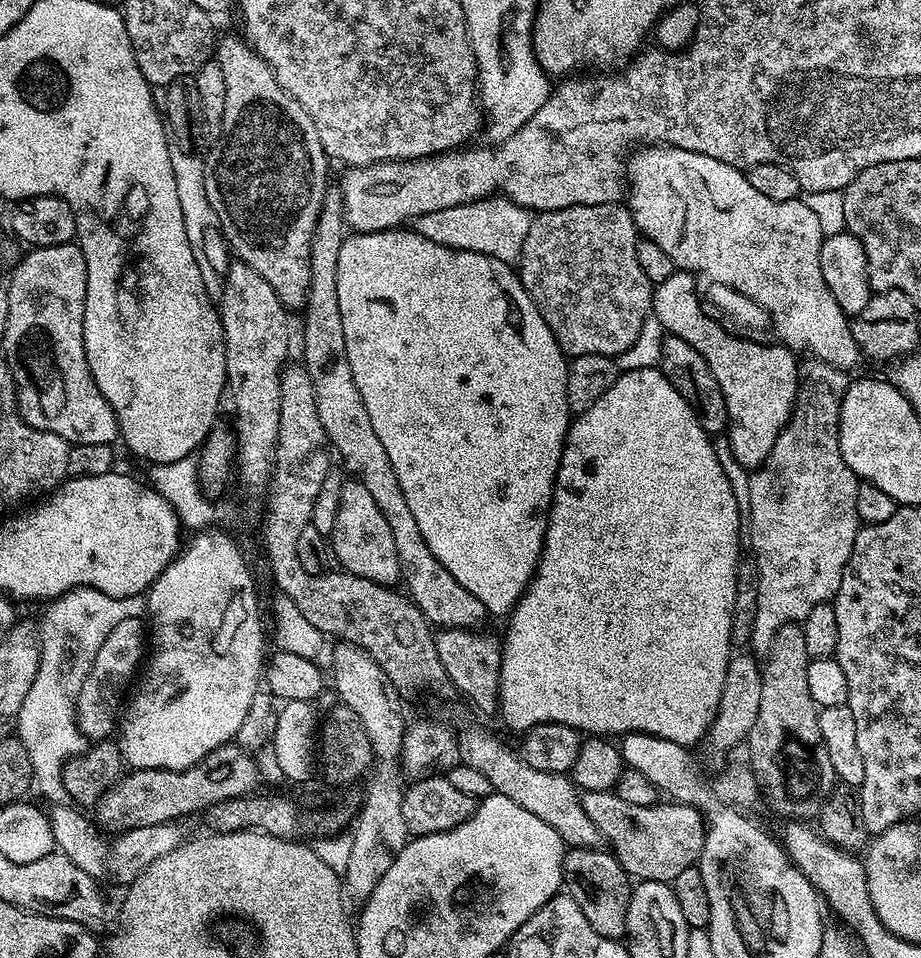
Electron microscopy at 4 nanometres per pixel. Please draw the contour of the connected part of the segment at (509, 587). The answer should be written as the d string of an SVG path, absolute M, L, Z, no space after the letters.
M389 230L387 232L361 232L349 235L342 242L342 250L338 250L338 310L342 314L342 331L346 334L346 358L350 362L350 370L354 374L354 386L358 386L358 394L362 394L362 406L366 406L366 414L370 414L370 423L374 426L374 434L382 441L382 446L386 450L386 458L390 458L390 466L394 466L394 474L398 474L398 486L402 486L402 494L406 494L406 506L410 506L410 514L414 514L414 519L418 522L418 530L422 530L422 538L426 538L426 546L434 550L434 558L482 602L485 613L501 618L507 617L516 603L520 601L524 591L528 588L528 583L536 573L536 567L540 561L540 555L544 549L544 535L548 529L548 512L552 509L552 491L556 485L556 475L558 466L562 458L564 449L564 439L568 437L568 425L570 423L570 413L566 402L566 378L568 377L569 361L566 359L564 351L558 346L550 326L538 314L530 294L522 286L517 269L513 265L502 262L498 258L490 258L486 254L478 254L470 250L458 250L457 248L447 248L438 242L430 242L430 238L421 236L415 230Z

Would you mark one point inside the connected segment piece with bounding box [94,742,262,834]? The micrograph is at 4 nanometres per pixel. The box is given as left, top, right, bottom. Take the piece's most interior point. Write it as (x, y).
(148, 796)

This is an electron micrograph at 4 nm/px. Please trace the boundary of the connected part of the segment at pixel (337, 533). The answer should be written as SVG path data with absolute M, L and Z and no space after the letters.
M345 479L342 498L338 498L338 518L334 518L334 530L330 537L330 552L341 569L351 576L361 576L375 584L392 586L401 579L398 550L394 550L394 534L386 523L386 514L378 510L370 490L362 482Z

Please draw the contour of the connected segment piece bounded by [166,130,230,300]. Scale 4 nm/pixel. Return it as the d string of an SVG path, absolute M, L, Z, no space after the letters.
M169 130L166 132L166 138L170 166L173 167L174 180L177 183L178 202L181 203L186 238L190 241L190 248L194 252L198 270L202 273L202 282L206 285L207 294L216 300L223 292L224 276L228 272L230 263L230 249L218 222L218 216L214 213L214 208L210 206L206 195L204 160L194 155L193 151L180 146L175 135Z

